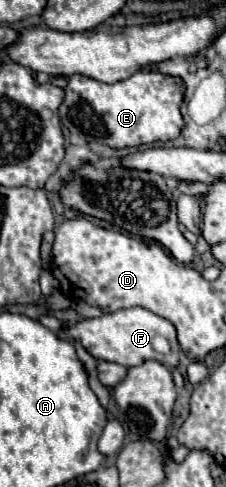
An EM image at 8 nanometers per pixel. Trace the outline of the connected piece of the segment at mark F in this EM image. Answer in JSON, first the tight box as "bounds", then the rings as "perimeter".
{"bounds":[61,308,179,368],"perimeter":[[[127,308],[127,310],[119,310],[119,312],[103,314],[99,318],[71,324],[61,334],[61,338],[75,338],[97,360],[117,362],[127,368],[139,366],[147,360],[157,360],[157,362],[165,364],[167,368],[179,366],[179,342],[177,342],[175,326],[161,316],[147,312],[145,308]]]}

